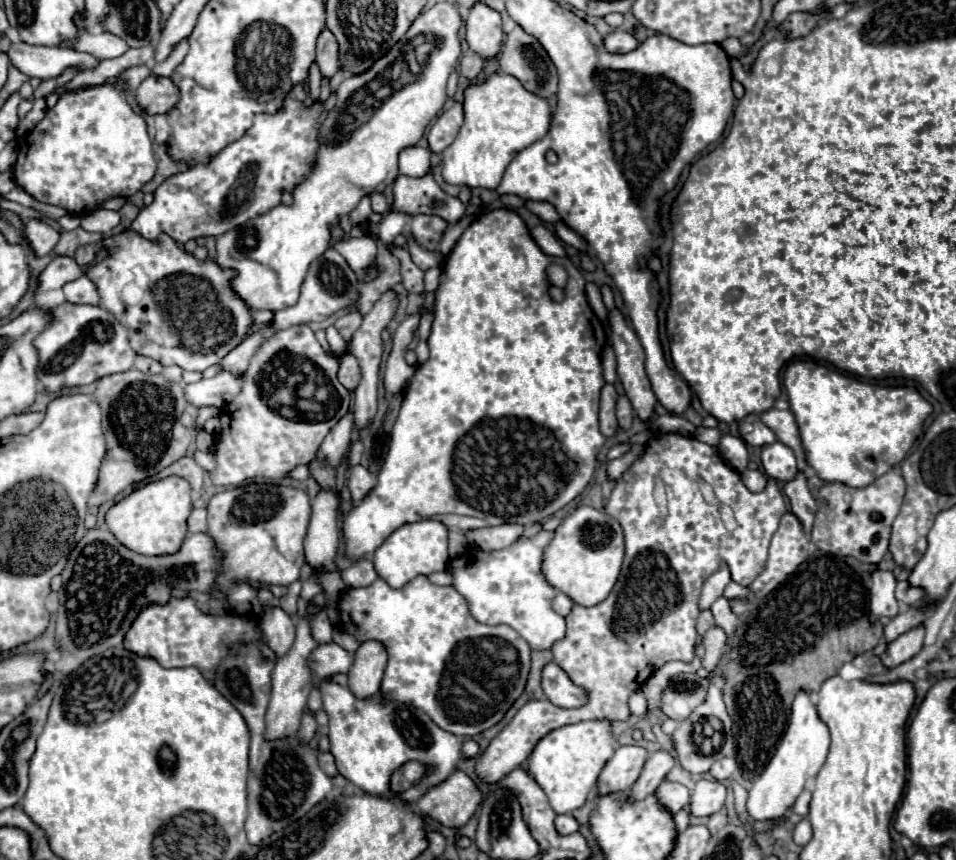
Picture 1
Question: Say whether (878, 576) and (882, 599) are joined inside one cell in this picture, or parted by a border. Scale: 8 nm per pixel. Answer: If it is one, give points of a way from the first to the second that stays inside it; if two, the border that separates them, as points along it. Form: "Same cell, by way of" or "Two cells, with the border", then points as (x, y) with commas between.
Same cell, by way of (879, 590)

